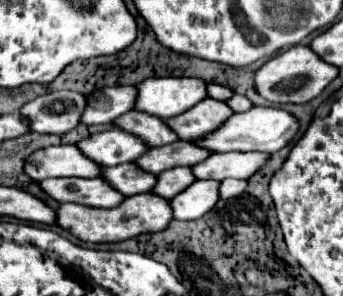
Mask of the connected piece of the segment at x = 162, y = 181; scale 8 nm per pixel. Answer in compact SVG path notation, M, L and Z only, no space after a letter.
M177 167L177 169L169 169L163 171L161 175L157 175L157 183L151 189L153 195L159 195L163 199L173 199L175 195L179 195L183 189L187 189L193 183L193 173L189 167Z

